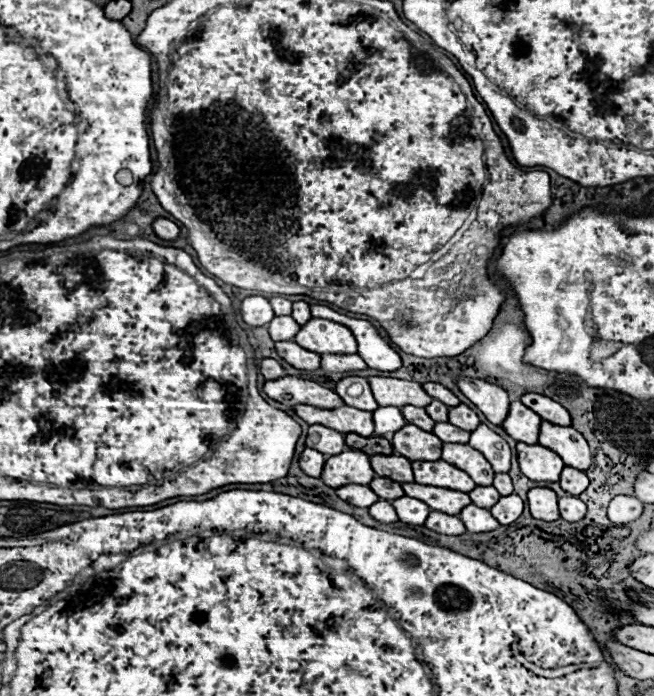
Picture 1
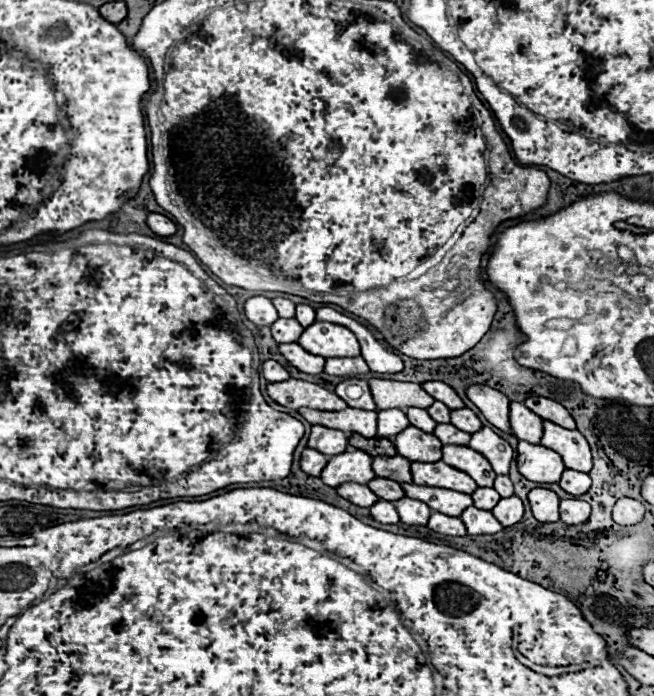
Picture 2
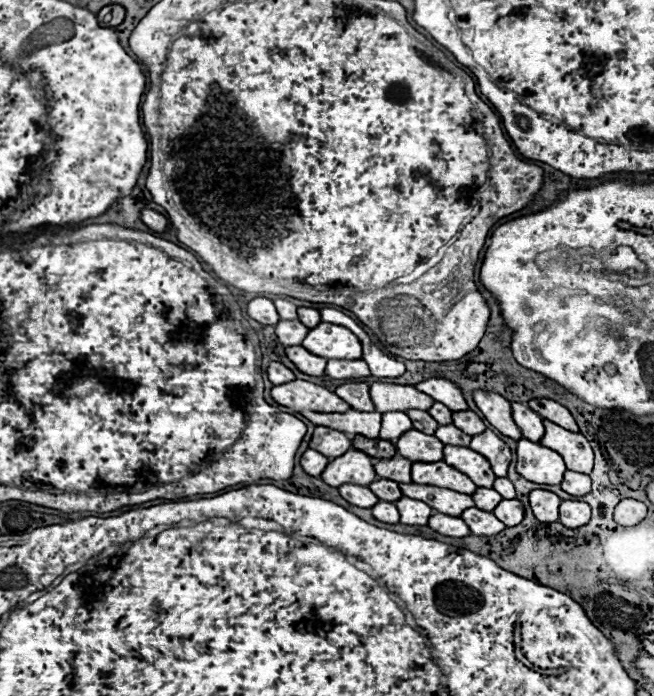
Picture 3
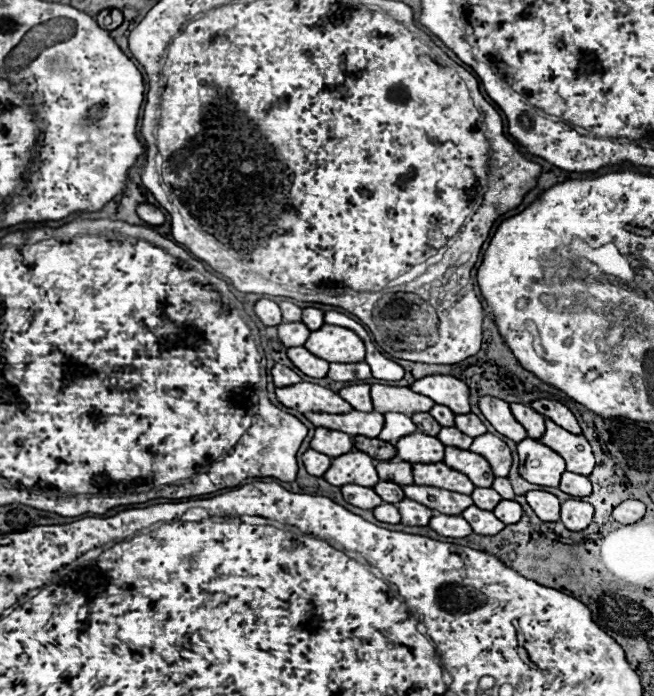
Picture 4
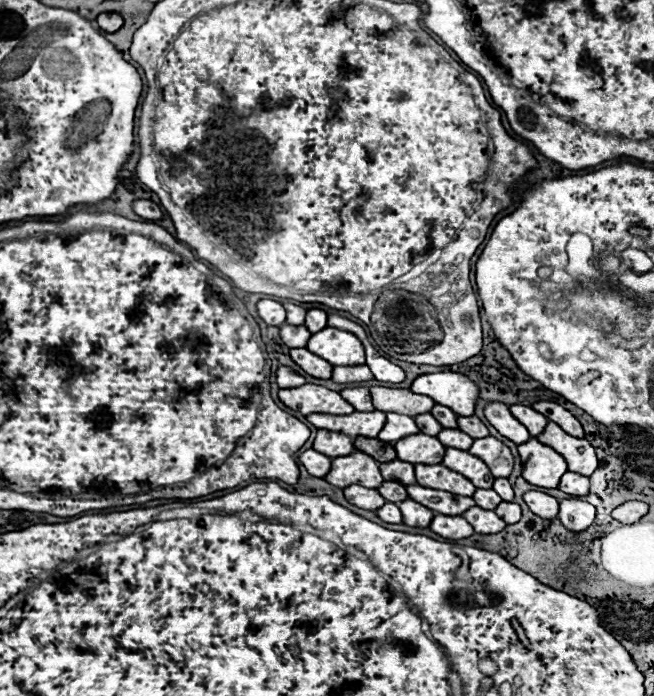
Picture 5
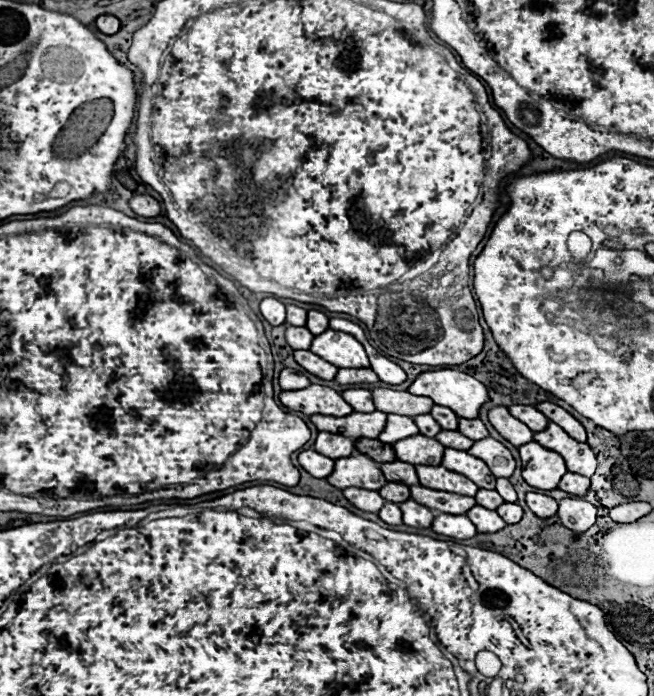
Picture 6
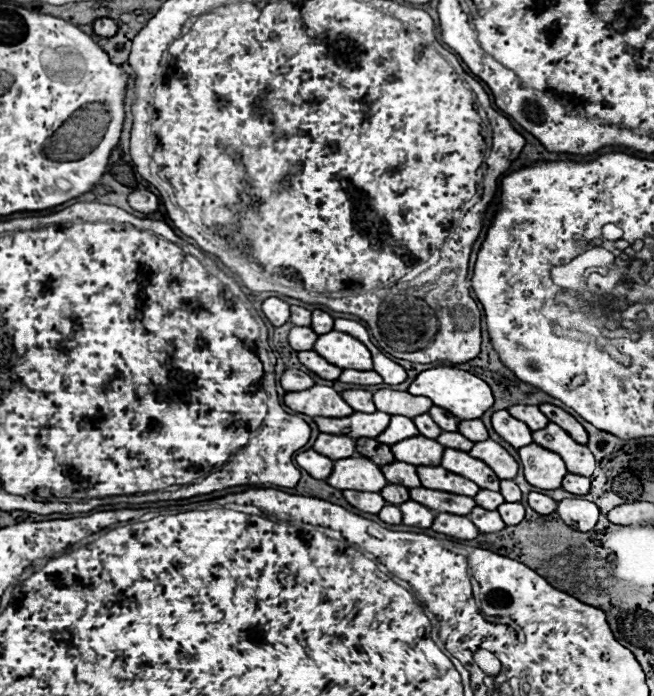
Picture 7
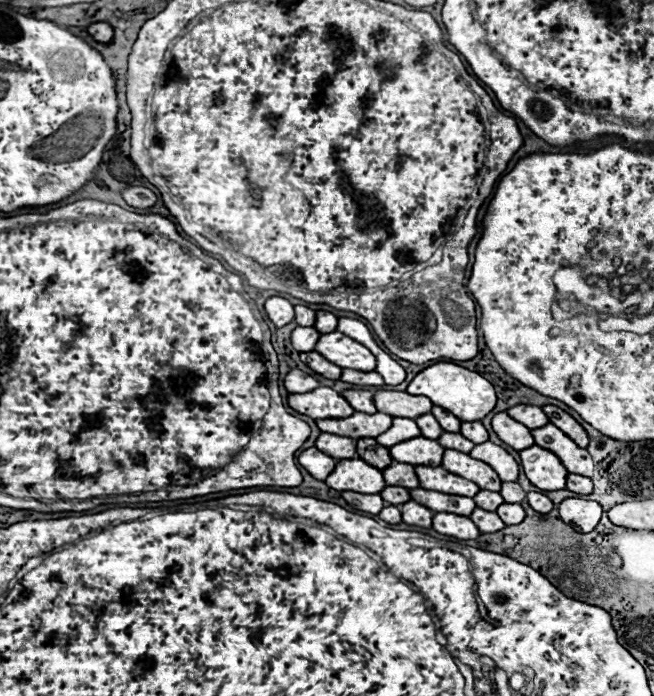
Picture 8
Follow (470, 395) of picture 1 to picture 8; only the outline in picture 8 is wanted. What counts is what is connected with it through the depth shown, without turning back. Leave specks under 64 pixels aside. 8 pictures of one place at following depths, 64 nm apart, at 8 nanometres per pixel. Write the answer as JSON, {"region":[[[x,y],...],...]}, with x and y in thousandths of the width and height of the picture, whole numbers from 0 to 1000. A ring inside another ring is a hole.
{"region":[[[765,592],[765,595],[755,598],[752,615],[768,635],[774,635],[777,641],[783,641],[792,649],[798,644],[810,644],[810,638],[817,638],[817,629],[813,629],[810,618],[801,609],[780,601],[774,592]]]}

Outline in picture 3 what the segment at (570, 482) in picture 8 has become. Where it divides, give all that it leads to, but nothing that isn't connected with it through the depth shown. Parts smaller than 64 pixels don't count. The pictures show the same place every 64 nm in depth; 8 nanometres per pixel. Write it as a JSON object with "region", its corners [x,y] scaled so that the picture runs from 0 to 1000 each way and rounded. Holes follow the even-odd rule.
{"region":[[[865,675],[856,701],[859,701],[862,707],[875,710],[875,713],[896,713],[896,707],[905,704],[905,693],[902,693],[902,684],[896,684],[896,681]]]}

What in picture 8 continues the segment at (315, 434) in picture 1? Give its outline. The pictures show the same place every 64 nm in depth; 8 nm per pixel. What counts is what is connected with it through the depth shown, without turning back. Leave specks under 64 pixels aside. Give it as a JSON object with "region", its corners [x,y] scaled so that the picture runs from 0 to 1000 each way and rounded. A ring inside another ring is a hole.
{"region":[[[489,624],[483,632],[483,644],[489,649],[498,649],[520,661],[523,655],[544,655],[544,635],[541,629],[532,626],[517,626],[517,624]]]}

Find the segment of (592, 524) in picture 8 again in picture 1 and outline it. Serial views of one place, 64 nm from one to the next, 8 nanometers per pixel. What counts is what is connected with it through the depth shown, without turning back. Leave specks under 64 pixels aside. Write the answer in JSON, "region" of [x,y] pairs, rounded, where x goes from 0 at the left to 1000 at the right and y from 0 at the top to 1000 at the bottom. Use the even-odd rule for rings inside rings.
{"region":[[[862,713],[853,718],[856,724],[856,744],[865,750],[884,750],[896,741],[896,724],[881,713]]]}

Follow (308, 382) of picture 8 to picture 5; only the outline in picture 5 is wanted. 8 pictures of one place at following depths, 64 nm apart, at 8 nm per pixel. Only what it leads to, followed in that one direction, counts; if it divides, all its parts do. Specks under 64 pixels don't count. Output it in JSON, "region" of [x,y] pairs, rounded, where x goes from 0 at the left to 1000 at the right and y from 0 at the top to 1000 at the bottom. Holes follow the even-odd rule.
{"region":[[[428,526],[428,529],[425,529],[425,534],[422,534],[422,549],[425,549],[428,557],[456,557],[456,555],[468,552],[468,546],[465,546],[459,537],[446,534],[440,526]]]}

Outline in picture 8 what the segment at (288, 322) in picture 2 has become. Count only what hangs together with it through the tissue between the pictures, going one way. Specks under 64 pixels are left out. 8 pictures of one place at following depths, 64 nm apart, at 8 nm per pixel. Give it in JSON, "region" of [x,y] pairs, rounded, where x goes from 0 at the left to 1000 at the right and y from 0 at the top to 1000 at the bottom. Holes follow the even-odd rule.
{"region":[[[456,468],[446,477],[446,497],[456,506],[477,506],[480,494],[486,491],[486,483],[489,483],[489,477],[480,468]]]}

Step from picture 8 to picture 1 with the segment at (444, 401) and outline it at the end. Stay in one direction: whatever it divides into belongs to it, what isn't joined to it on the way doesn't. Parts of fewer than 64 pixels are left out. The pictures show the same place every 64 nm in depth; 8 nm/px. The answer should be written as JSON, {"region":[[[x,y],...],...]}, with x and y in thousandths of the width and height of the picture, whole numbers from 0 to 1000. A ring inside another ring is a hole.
{"region":[[[651,549],[651,552],[648,552],[648,560],[651,560],[664,575],[676,575],[682,583],[700,583],[700,580],[703,580],[703,575],[700,575],[682,555],[676,555],[676,552],[670,552],[670,549]]]}

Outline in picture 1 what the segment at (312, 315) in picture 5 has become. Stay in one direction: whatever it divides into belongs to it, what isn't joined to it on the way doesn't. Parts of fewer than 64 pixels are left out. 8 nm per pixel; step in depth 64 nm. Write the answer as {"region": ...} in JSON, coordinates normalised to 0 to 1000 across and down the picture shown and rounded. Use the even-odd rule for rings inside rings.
{"region":[[[450,434],[450,445],[446,445],[446,457],[456,463],[456,466],[468,466],[468,460],[477,457],[477,448],[474,448],[474,440],[468,434]]]}

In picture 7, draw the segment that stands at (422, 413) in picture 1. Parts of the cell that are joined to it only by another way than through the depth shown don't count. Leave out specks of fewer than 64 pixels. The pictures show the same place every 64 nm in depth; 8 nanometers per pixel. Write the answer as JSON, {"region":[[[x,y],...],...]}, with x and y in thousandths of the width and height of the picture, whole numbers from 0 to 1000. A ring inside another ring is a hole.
{"region":[[[657,595],[636,598],[636,601],[633,601],[633,606],[636,606],[636,612],[639,612],[642,624],[645,624],[645,626],[651,626],[651,629],[670,629],[670,626],[676,624],[676,615],[670,615],[670,609],[657,601]]]}

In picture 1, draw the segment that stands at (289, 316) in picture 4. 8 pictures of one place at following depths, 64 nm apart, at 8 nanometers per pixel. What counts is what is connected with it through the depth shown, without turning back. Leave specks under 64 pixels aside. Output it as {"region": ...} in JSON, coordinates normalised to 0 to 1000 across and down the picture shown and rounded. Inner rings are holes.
{"region":[[[413,428],[413,437],[416,437],[422,454],[443,454],[443,448],[446,448],[446,434],[437,428]]]}

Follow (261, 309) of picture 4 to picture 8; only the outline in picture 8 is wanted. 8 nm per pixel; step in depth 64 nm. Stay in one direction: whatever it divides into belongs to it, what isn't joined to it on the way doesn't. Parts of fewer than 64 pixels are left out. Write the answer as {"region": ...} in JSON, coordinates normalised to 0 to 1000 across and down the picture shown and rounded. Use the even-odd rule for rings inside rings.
{"region":[[[416,425],[407,431],[404,437],[404,445],[407,445],[407,454],[428,471],[428,468],[437,468],[440,463],[450,460],[450,440],[437,431],[437,428],[428,428],[428,425]]]}

